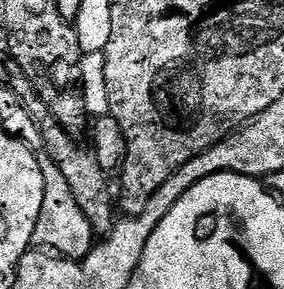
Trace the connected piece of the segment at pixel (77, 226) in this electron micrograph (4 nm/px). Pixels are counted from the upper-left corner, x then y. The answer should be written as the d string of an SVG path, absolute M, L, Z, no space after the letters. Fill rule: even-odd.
M24 124L17 130L17 137L35 151L37 168L41 168L41 176L45 176L45 196L41 200L41 216L37 216L35 221L32 243L36 247L58 254L60 258L82 260L95 245L97 235L89 220L85 220L85 212L81 212L77 199L73 197L73 188L69 188L65 176L61 176L61 168L57 168L57 164L43 146L43 137L36 126Z

